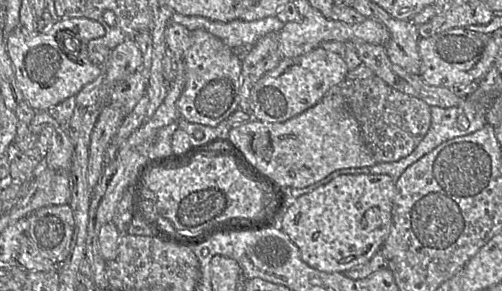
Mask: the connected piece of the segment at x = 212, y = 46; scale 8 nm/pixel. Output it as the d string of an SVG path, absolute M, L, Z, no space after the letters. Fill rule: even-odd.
M191 30L184 63L186 83L177 101L179 116L189 122L217 126L239 108L241 51L232 49L206 30Z

